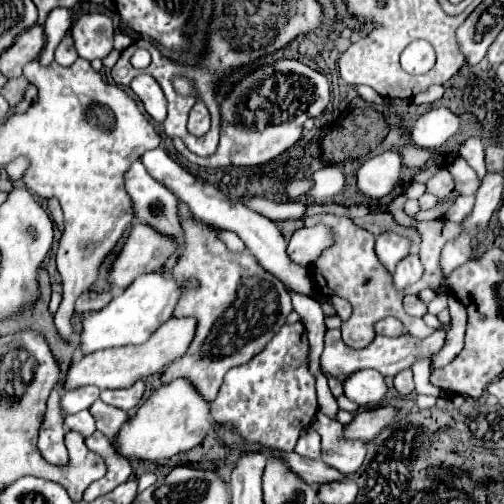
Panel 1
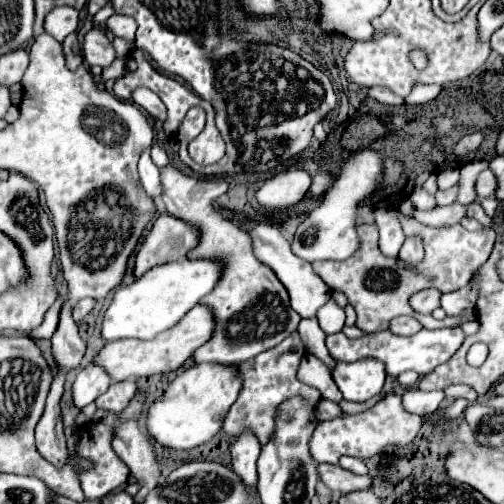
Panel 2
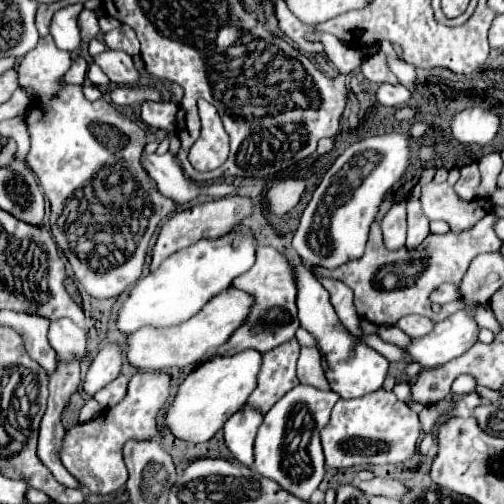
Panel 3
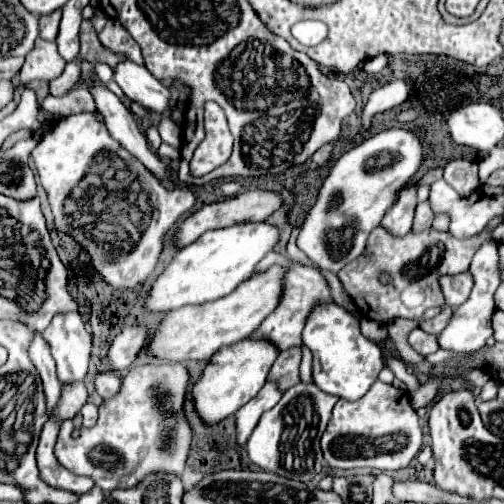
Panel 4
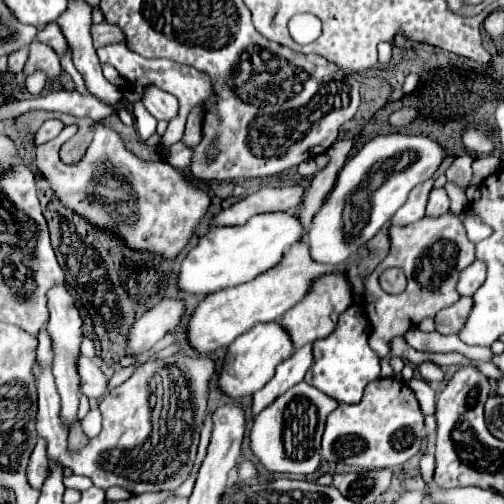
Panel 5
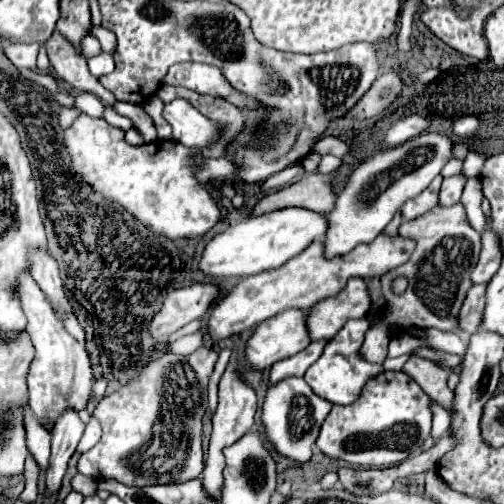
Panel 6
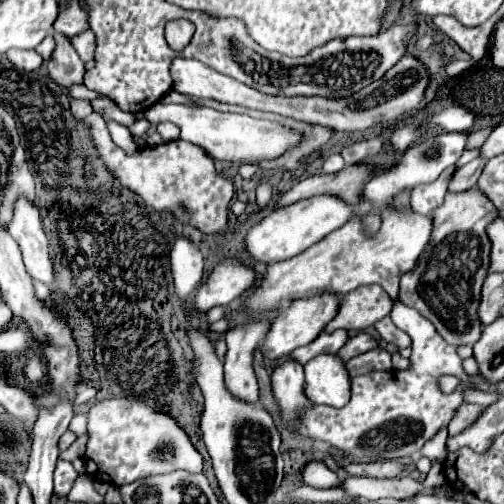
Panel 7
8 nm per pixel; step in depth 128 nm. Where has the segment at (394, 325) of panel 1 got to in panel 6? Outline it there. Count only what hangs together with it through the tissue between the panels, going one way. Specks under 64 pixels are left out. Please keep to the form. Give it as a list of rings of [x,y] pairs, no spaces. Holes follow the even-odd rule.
[[[476,284],[470,288],[464,308],[460,310],[460,330],[466,334],[474,334],[480,328],[482,316],[484,316],[484,294],[488,284]]]

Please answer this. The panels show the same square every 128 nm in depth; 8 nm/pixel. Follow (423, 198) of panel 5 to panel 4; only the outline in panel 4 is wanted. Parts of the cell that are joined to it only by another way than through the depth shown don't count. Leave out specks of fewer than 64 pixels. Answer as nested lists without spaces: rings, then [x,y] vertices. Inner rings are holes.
[[[416,186],[404,188],[404,192],[400,192],[398,202],[388,210],[388,216],[384,216],[382,226],[388,228],[388,232],[392,232],[392,234],[404,236],[408,230],[412,230],[416,204],[418,204]]]

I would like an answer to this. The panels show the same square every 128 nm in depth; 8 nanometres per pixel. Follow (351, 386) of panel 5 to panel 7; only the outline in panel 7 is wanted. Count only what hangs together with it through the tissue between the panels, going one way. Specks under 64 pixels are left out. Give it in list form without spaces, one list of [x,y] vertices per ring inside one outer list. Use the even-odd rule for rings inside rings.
[[[334,354],[312,358],[306,366],[304,394],[312,404],[346,406],[350,400],[350,378],[344,362]]]

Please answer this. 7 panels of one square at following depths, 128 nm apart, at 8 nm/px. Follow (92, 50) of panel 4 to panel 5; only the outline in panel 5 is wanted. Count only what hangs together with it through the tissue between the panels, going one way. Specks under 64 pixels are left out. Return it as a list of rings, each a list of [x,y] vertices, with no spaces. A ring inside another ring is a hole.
[[[126,44],[102,46],[102,48],[96,50],[96,53],[98,58],[100,58],[100,62],[112,64],[112,66],[114,66],[122,76],[126,76],[132,84],[138,84],[138,86],[148,86],[148,84],[152,84],[152,86],[158,86],[160,90],[166,90],[166,92],[178,96],[178,100],[180,100],[180,116],[176,116],[176,120],[170,120],[170,124],[168,124],[164,136],[160,138],[160,144],[158,144],[160,150],[168,150],[172,144],[180,142],[180,140],[182,140],[182,134],[184,134],[186,116],[188,116],[188,112],[192,110],[192,106],[196,106],[198,102],[204,102],[204,100],[208,100],[208,98],[214,96],[214,92],[212,92],[212,90],[214,90],[214,88],[212,88],[212,80],[208,78],[208,74],[206,74],[206,72],[200,72],[200,70],[196,70],[196,68],[192,68],[192,66],[184,66],[184,64],[170,62],[170,60],[164,60],[164,58],[160,58],[160,60],[142,58],[142,56],[130,52],[130,50],[126,48]]]

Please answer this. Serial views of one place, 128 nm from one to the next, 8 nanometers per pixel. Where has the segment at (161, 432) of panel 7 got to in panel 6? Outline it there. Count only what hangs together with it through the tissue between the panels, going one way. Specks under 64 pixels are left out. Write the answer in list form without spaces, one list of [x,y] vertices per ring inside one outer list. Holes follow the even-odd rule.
[[[198,348],[196,352],[192,352],[190,356],[174,356],[168,354],[162,360],[150,362],[142,374],[140,380],[130,380],[130,384],[126,384],[124,388],[120,388],[118,392],[104,396],[98,402],[93,416],[99,421],[104,434],[100,438],[100,442],[88,450],[88,454],[82,454],[78,460],[78,472],[92,476],[96,480],[118,480],[126,486],[152,486],[152,484],[170,484],[170,482],[184,482],[190,478],[196,478],[202,470],[204,470],[204,462],[202,462],[202,450],[200,450],[200,442],[202,442],[202,416],[206,412],[206,386],[208,386],[208,378],[214,370],[218,354],[214,350],[208,348]],[[188,362],[190,368],[196,374],[196,380],[200,382],[200,390],[204,392],[204,398],[200,402],[198,408],[194,408],[194,412],[190,416],[186,416],[186,428],[188,428],[188,454],[182,462],[180,468],[172,470],[172,472],[156,472],[156,470],[144,470],[140,466],[140,450],[148,446],[150,442],[150,434],[152,428],[158,420],[164,418],[162,414],[162,406],[166,404],[166,376],[172,372],[174,364],[184,364]]]

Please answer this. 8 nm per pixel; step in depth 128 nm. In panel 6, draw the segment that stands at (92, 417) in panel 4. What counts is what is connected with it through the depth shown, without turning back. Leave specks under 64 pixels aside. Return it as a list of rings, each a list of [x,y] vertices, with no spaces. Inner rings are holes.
[[[92,418],[92,420],[86,424],[86,430],[84,430],[84,434],[82,434],[82,440],[80,440],[76,452],[86,452],[86,450],[90,450],[90,448],[100,440],[100,436],[102,436],[100,424]]]

